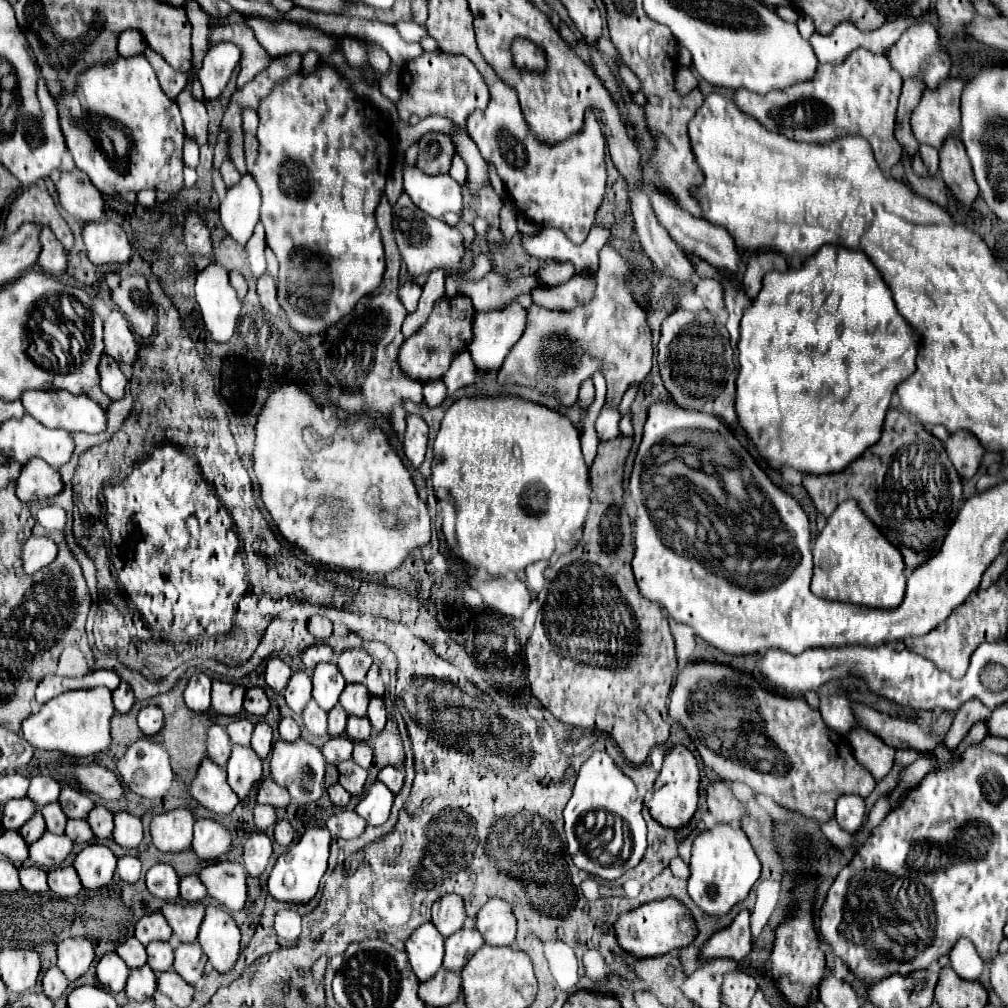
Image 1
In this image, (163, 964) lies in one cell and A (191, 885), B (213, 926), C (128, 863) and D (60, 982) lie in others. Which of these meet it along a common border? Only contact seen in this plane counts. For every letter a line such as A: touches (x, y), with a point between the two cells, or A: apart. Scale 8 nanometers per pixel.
A: apart
B: apart
C: apart
D: apart

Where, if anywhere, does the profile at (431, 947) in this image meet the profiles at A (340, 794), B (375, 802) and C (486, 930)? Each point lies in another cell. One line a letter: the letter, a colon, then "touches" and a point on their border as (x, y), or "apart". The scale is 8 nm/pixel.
A: apart
B: apart
C: apart

